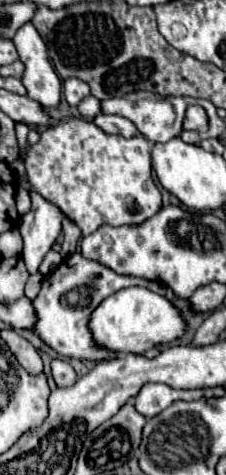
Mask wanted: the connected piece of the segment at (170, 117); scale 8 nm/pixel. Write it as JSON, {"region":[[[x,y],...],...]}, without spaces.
{"region":[[[124,94],[124,96],[102,102],[102,110],[106,114],[118,114],[118,116],[128,118],[138,128],[138,132],[152,142],[166,142],[174,134],[182,134],[182,140],[190,142],[190,144],[196,144],[196,142],[208,138],[208,134],[180,132],[180,126],[174,126],[174,122],[176,122],[174,104],[166,98],[130,100],[128,94]]]}

